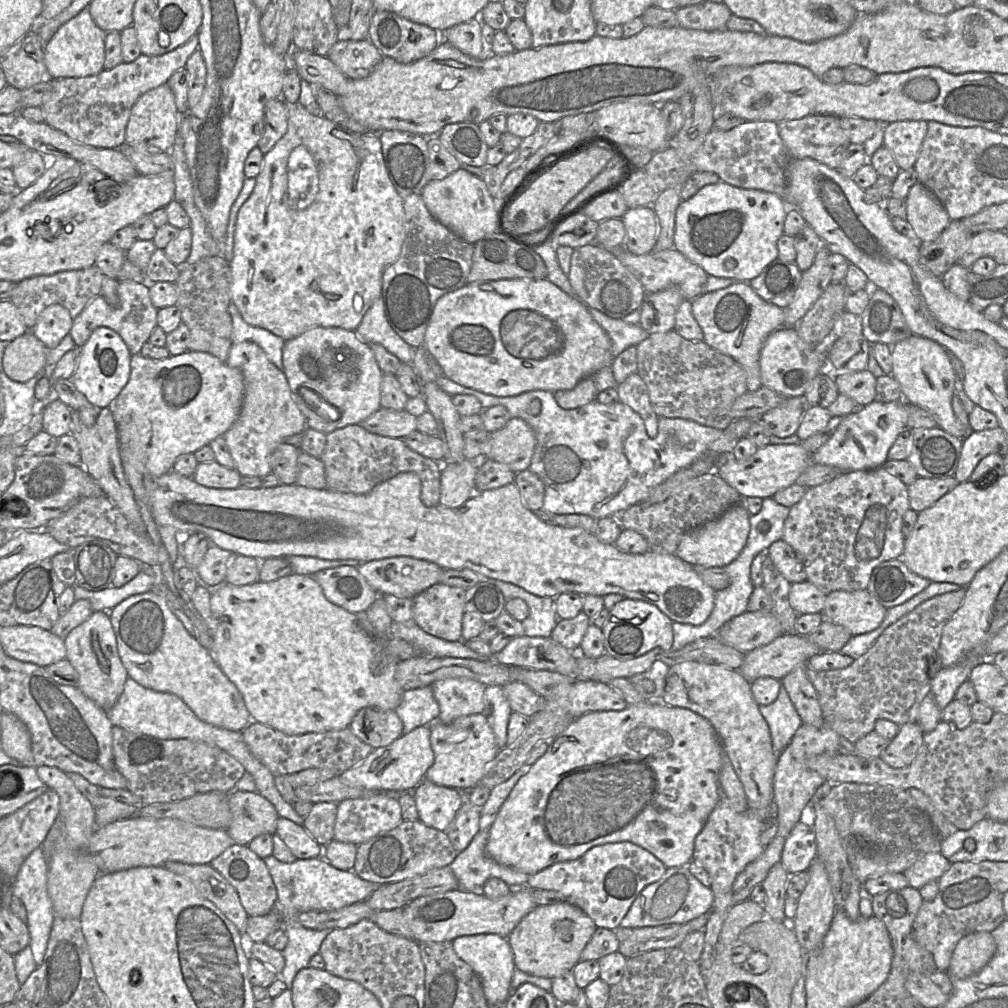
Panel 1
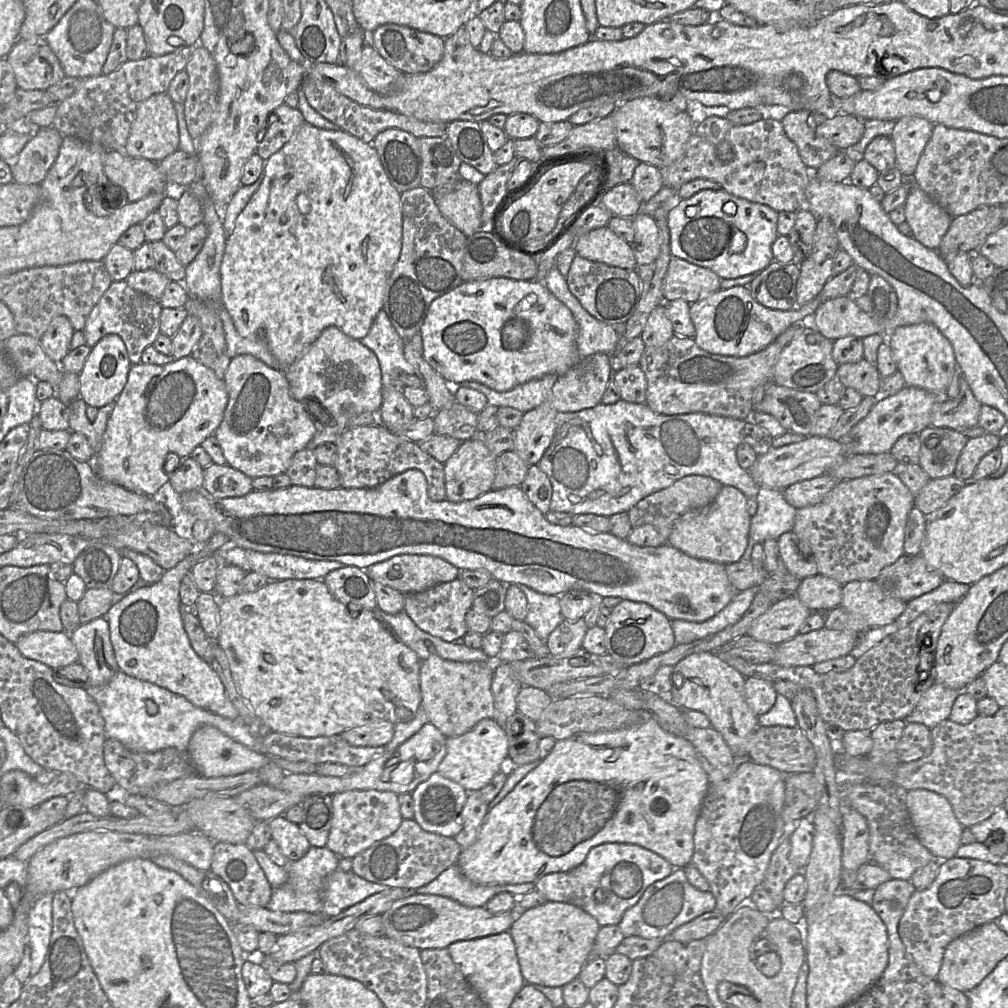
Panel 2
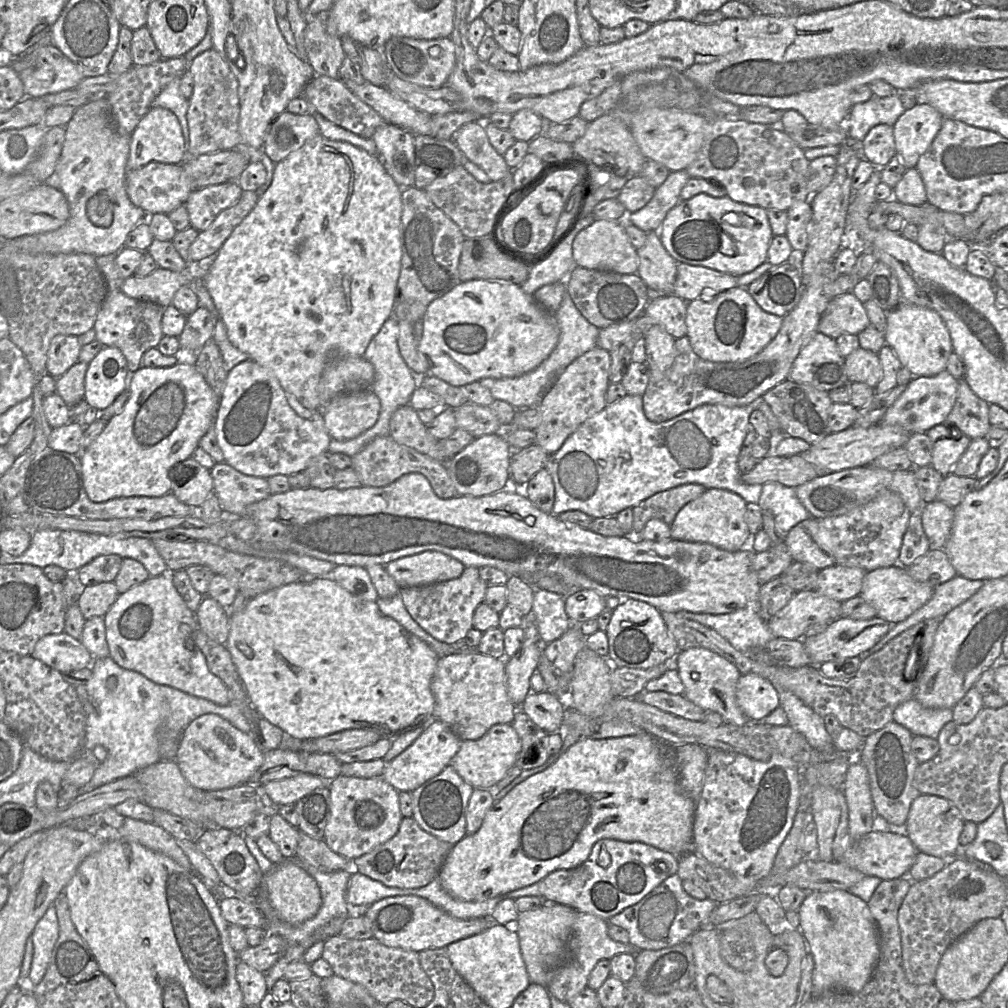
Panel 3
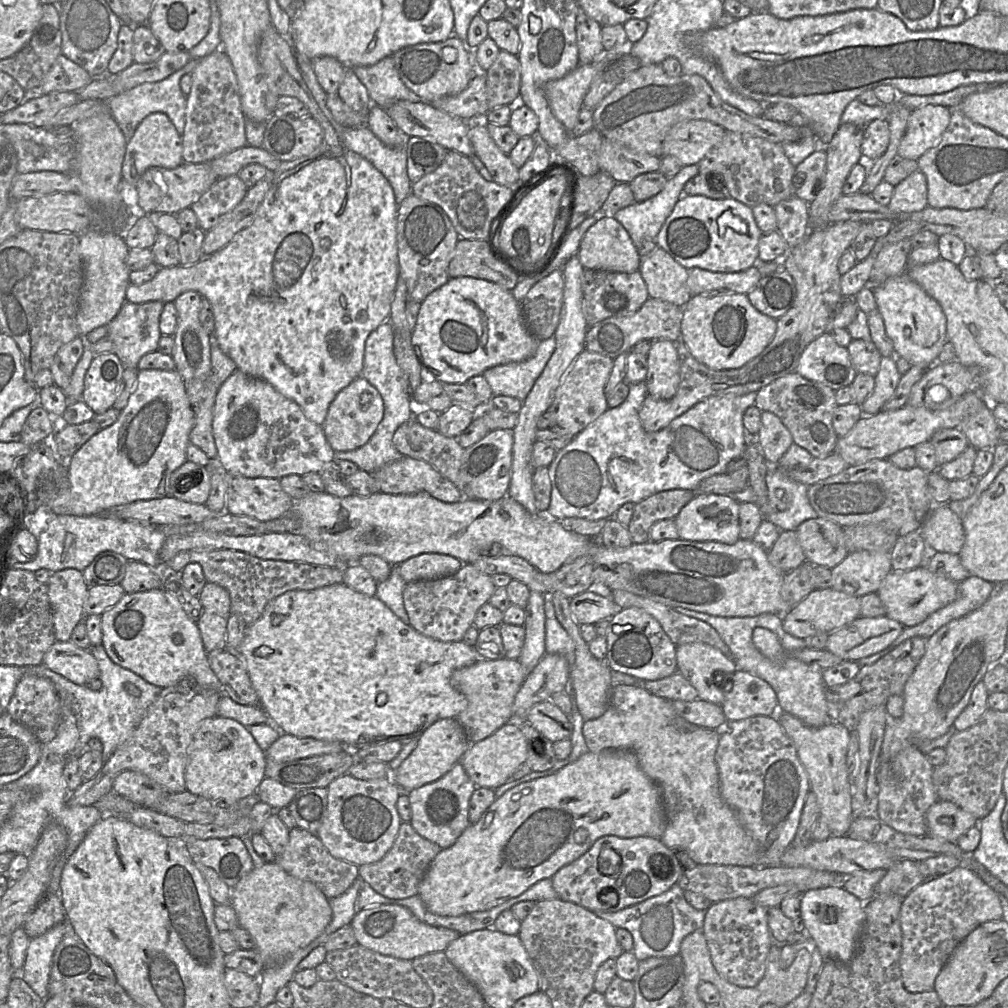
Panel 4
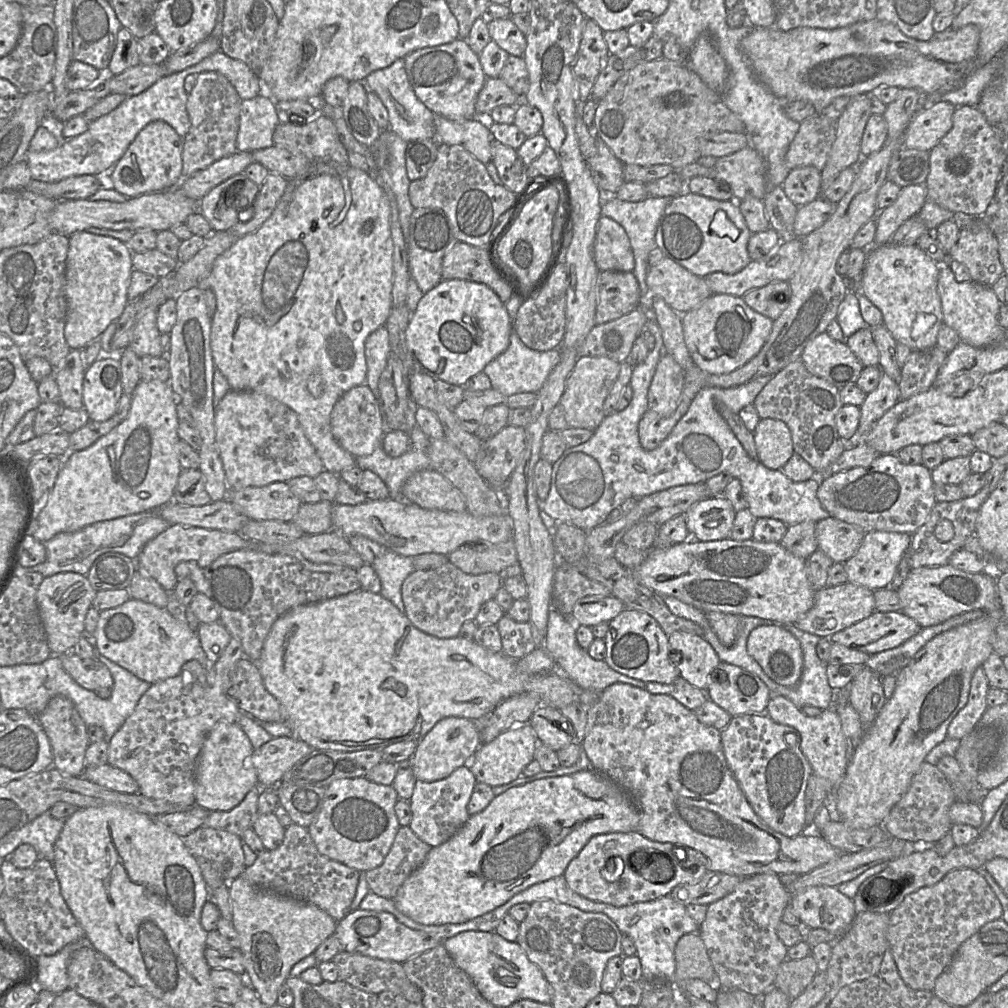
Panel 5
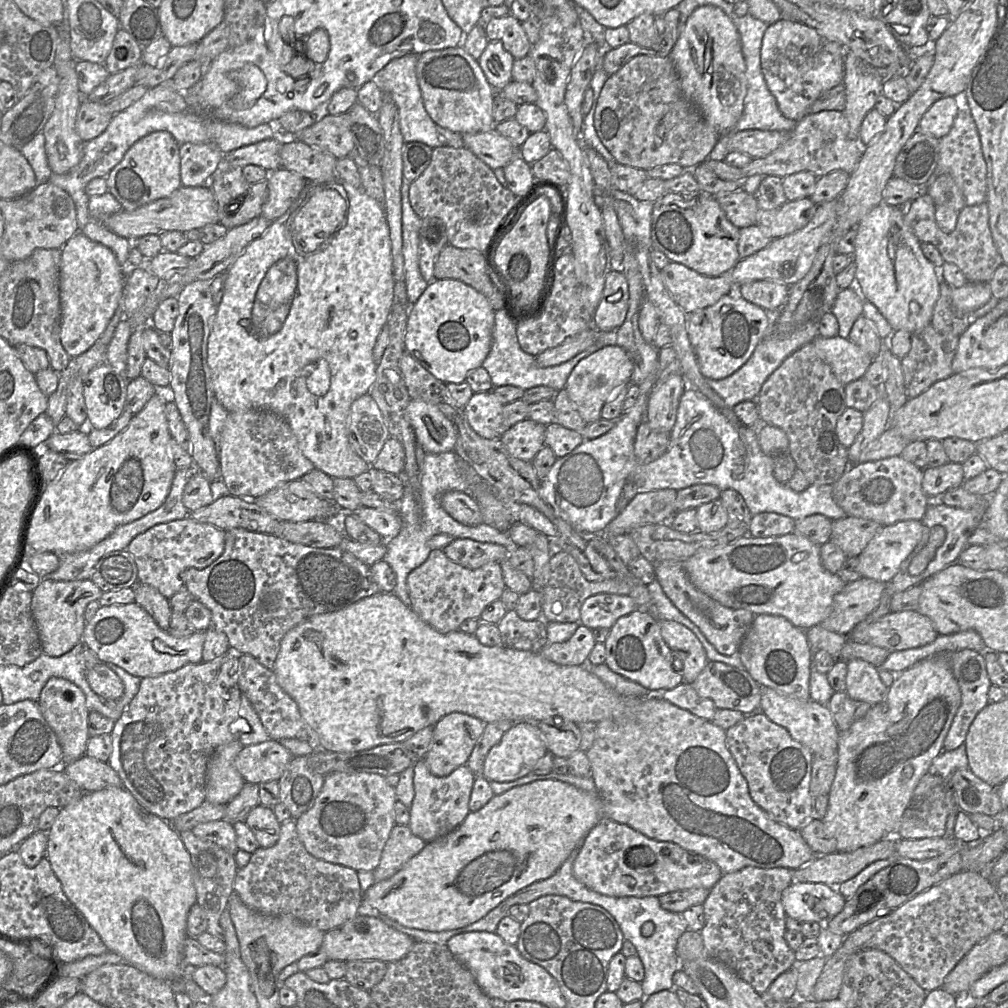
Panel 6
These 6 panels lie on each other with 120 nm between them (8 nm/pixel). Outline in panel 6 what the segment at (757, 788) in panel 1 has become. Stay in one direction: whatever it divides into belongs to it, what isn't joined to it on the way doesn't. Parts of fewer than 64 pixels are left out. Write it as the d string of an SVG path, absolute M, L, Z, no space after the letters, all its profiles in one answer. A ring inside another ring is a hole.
M672 620L660 621L660 632L673 656L683 662L683 682L692 684L708 663L701 642L690 629Z

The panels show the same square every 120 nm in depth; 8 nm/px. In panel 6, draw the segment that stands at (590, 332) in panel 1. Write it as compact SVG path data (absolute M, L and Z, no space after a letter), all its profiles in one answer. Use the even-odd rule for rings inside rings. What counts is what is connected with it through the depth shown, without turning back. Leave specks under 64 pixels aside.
M435 279L428 283L418 300L410 305L404 337L405 351L416 359L422 367L443 383L462 383L467 374L482 366L492 343L495 311L487 298L456 279Z

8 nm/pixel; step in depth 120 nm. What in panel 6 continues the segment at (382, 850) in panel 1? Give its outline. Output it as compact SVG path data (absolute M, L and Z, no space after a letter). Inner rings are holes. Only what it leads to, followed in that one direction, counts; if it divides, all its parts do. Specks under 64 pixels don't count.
M395 824L383 848L380 862L373 870L375 881L392 877L425 845L425 840L413 834L409 825Z

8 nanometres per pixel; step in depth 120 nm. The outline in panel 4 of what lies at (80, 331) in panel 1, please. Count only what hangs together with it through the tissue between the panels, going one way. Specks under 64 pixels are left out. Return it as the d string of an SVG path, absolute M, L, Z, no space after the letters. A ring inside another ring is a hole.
M125 301L117 316L105 325L108 330L107 335L114 346L114 353L125 368L137 368L140 359L144 355L157 351L158 342L161 337L159 319L163 306L164 303L157 301L141 304Z

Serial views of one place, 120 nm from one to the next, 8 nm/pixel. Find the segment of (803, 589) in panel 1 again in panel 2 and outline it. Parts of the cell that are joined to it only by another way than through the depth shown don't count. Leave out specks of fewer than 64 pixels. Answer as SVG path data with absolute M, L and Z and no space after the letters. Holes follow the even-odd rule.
M817 574L802 579L795 596L811 612L828 612L841 604L842 586L832 578Z

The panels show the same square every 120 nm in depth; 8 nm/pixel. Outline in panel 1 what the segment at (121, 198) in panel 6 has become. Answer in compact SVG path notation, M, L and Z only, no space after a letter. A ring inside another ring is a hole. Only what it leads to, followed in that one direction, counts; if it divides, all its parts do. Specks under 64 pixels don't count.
M167 83L147 91L131 108L125 145L145 154L169 153L179 132L180 116L174 94Z

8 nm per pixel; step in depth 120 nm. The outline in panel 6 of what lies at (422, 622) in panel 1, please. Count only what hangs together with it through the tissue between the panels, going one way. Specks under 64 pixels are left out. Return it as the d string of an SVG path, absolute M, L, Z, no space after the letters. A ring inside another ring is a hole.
M435 549L421 566L409 573L407 588L410 608L418 617L436 631L449 633L459 630L467 619L479 619L486 606L500 600L506 586L500 563L468 569L452 562L442 549Z

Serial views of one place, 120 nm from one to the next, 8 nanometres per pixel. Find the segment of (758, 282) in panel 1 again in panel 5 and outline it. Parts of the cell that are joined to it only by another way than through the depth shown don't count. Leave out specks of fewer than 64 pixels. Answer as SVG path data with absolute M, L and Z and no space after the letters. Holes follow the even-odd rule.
M773 281L763 287L748 291L741 298L754 311L775 320L789 304L789 283Z

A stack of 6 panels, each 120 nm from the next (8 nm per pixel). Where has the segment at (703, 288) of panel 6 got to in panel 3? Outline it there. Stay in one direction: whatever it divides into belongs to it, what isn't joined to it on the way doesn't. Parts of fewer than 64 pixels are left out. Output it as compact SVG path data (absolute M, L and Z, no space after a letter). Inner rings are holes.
M658 231L647 232L645 244L637 250L637 274L653 295L673 292L678 262L664 248Z

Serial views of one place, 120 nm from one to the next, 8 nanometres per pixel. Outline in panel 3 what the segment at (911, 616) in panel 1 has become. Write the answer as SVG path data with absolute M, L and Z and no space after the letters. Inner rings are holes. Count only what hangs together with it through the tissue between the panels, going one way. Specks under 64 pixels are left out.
M661 612L670 635L679 651L694 647L709 649L734 664L741 674L755 673L767 679L777 691L787 690L801 699L817 714L834 715L842 725L866 738L893 720L898 705L914 697L917 681L922 674L943 617L923 620L890 640L879 651L862 660L855 675L848 679L833 679L822 675L816 665L788 667L768 665L751 659L735 649L715 630L696 621Z

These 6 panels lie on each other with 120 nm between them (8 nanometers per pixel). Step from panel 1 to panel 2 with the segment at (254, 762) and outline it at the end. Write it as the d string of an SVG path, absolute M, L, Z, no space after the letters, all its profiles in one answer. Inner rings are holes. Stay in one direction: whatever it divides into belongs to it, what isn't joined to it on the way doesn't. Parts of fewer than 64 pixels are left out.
M118 670L103 686L88 686L88 694L99 707L106 739L115 739L136 752L156 752L176 748L186 752L193 733L202 726L213 726L244 746L259 751L259 737L240 720L231 720L194 706L185 697L153 683L128 676Z

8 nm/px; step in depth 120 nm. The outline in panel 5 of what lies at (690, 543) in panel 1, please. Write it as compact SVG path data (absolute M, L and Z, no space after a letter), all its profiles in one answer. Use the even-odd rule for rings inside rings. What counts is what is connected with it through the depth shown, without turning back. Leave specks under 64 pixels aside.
M723 495L698 501L684 514L691 538L716 541L729 537L736 512Z

